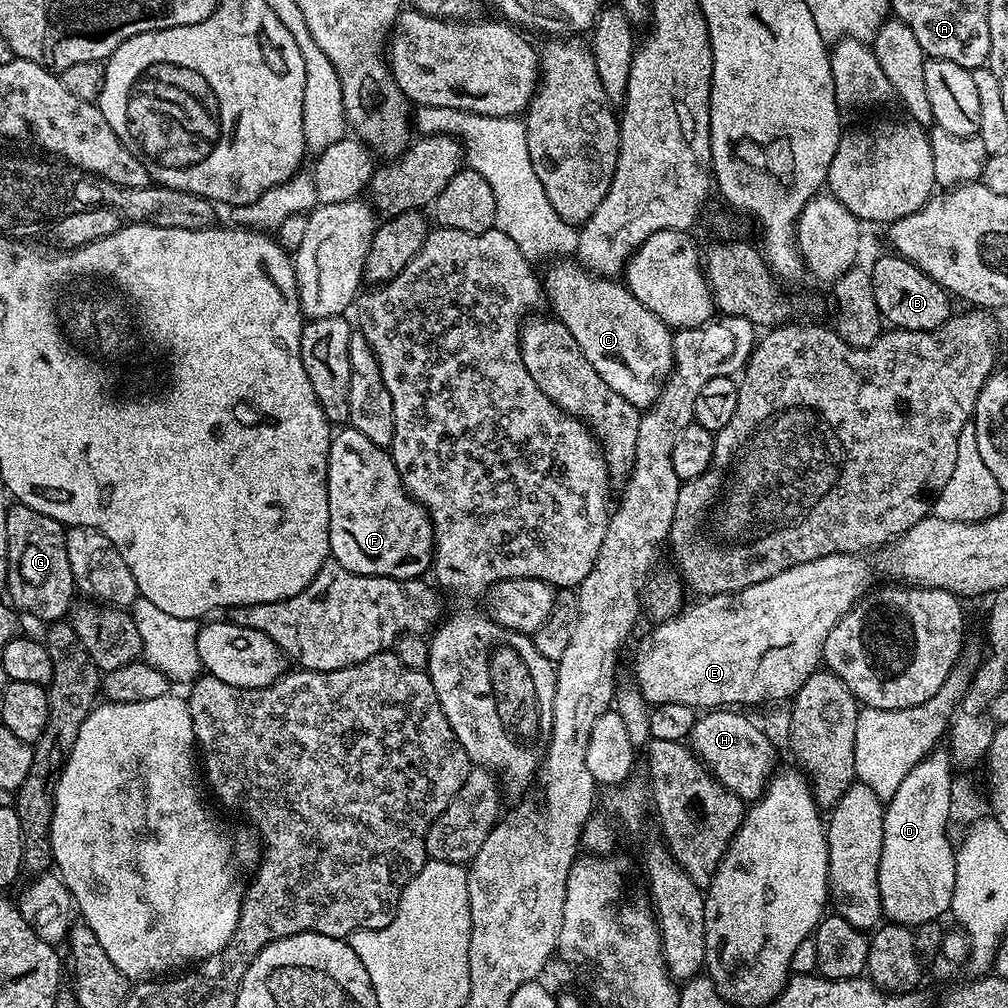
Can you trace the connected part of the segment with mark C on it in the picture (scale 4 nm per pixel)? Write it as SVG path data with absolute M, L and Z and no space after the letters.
M560 258L552 265L553 268L542 276L542 292L552 303L551 315L555 319L561 320L570 330L574 342L586 354L586 362L598 370L598 378L610 386L610 390L618 390L626 402L636 405L643 410L652 405L658 398L660 389L664 387L664 382L672 371L672 337L668 325L663 324L634 294L629 292L623 283L612 278L596 276L593 272L582 267L575 259Z

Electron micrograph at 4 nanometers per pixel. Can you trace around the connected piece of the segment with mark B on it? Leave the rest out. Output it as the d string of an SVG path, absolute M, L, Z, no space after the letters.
M880 256L870 264L870 271L874 302L881 317L887 323L889 320L892 323L889 325L893 329L905 328L915 332L938 330L938 326L945 324L954 314L950 293L941 284L934 282L934 278L930 278L919 266L911 264L903 256Z

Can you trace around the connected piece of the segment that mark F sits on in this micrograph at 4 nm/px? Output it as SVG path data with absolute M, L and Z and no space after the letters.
M351 426L341 427L330 442L326 490L330 512L330 556L335 563L354 574L389 576L405 582L423 577L431 569L434 555L432 520L426 509L409 496L388 448L374 446L366 434L358 434Z

